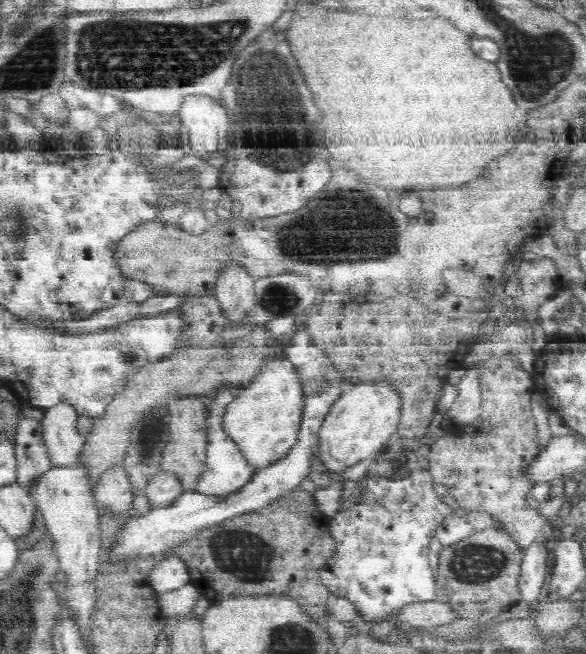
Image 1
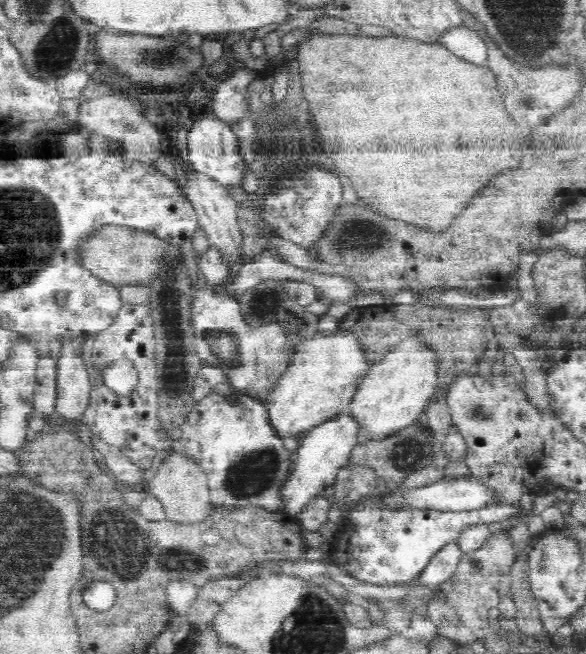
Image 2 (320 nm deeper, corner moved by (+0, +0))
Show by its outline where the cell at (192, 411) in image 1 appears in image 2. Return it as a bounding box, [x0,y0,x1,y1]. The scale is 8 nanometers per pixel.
[145,448,214,522]

